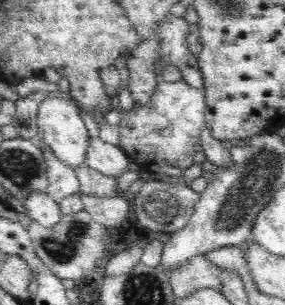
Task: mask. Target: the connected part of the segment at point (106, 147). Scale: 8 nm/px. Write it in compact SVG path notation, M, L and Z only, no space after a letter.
M90 137L90 145L88 145L86 161L84 161L88 167L118 179L124 171L128 170L130 162L126 152L120 146L110 145L102 141L100 137Z

